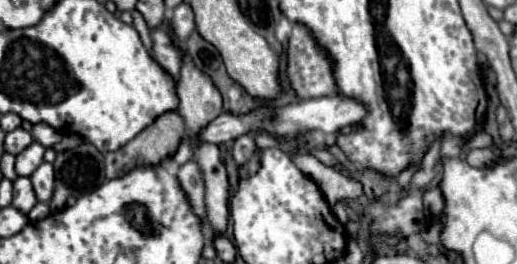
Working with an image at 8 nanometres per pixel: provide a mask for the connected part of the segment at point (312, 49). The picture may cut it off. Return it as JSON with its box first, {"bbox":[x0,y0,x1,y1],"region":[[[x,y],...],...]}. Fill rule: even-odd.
{"bbox":[287,22,337,100],"region":[[[295,22],[295,24],[293,24],[293,34],[291,34],[291,38],[289,38],[287,56],[289,56],[287,76],[289,76],[289,82],[291,82],[293,90],[297,92],[297,96],[299,96],[301,100],[337,94],[337,82],[335,82],[335,76],[333,76],[335,62],[333,62],[333,58],[329,56],[329,52],[327,52],[323,46],[319,46],[319,42],[317,42],[315,36],[311,34],[311,30],[309,30],[305,24],[301,24],[301,22]]]}

